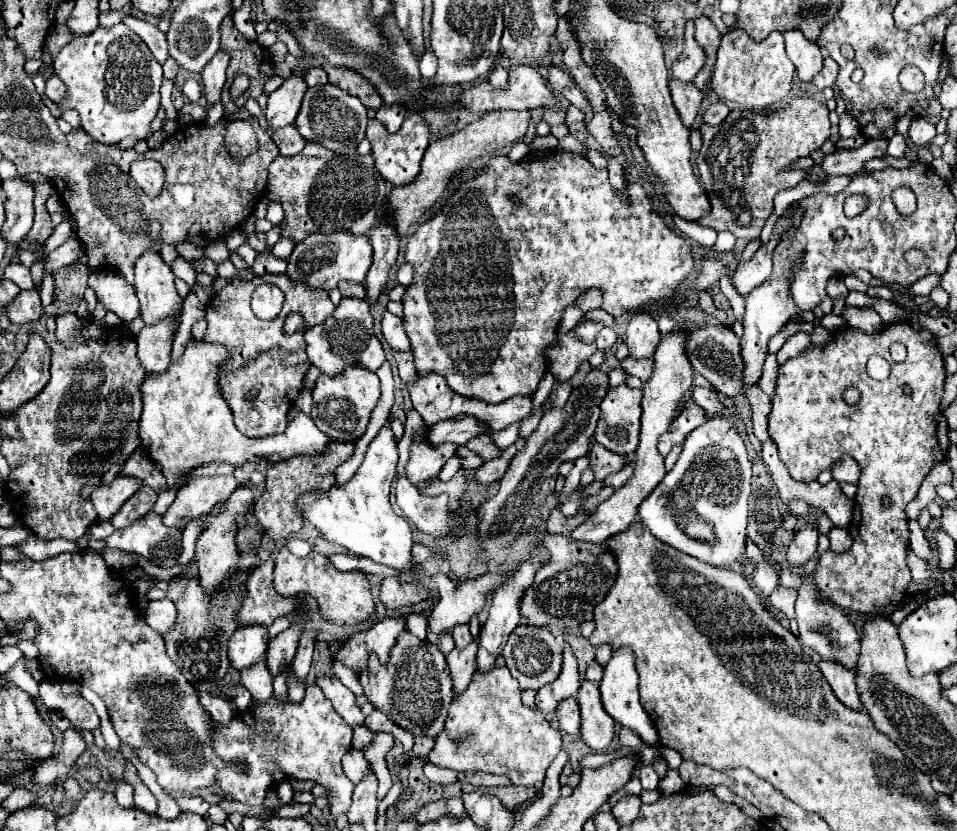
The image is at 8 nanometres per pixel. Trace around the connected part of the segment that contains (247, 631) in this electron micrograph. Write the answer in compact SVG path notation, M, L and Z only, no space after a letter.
M242 626L228 640L230 666L242 674L246 668L258 664L266 654L268 632L262 626Z

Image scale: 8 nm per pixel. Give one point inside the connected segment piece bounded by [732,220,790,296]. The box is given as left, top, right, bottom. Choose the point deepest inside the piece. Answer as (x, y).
(751, 274)

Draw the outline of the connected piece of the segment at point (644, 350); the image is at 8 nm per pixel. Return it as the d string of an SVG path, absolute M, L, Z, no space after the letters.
M636 312L626 330L626 346L632 358L648 358L660 344L660 332L654 318L646 312Z

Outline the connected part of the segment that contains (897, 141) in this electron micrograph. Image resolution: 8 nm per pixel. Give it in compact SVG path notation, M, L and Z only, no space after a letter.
M898 132L890 138L888 154L894 156L894 158L904 158L904 156L906 156L906 142L904 142L904 138L902 138Z

